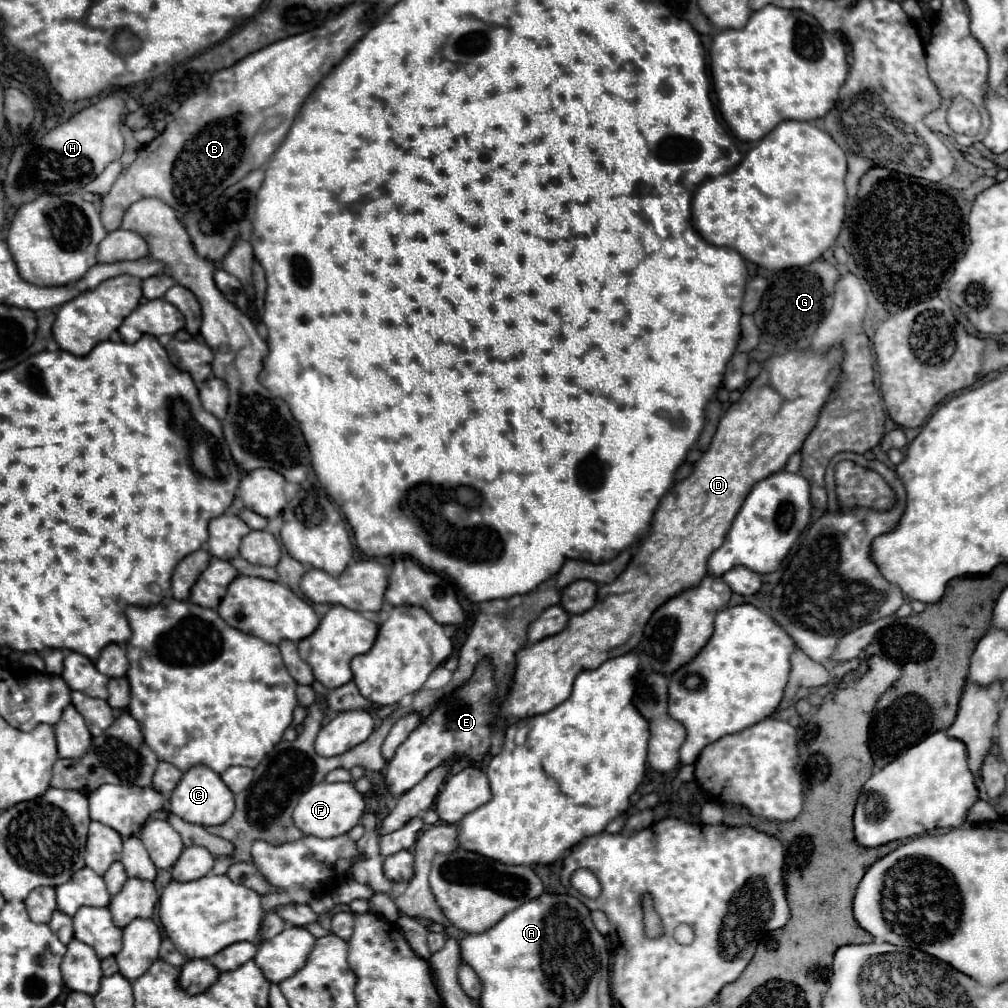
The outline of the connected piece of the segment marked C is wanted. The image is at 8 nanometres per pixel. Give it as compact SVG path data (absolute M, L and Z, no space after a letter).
M198 765L198 769L188 769L182 775L182 781L170 795L168 811L188 823L196 823L204 827L222 825L234 813L234 795L230 793L230 789L226 789L226 783L220 779L218 773L214 773L212 769L202 769L202 765Z

